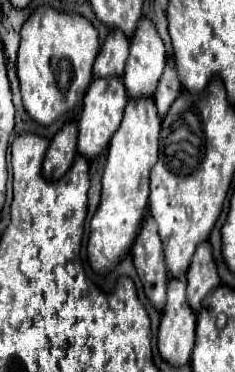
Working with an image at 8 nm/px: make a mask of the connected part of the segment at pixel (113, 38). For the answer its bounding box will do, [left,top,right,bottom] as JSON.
[93,30,129,78]

